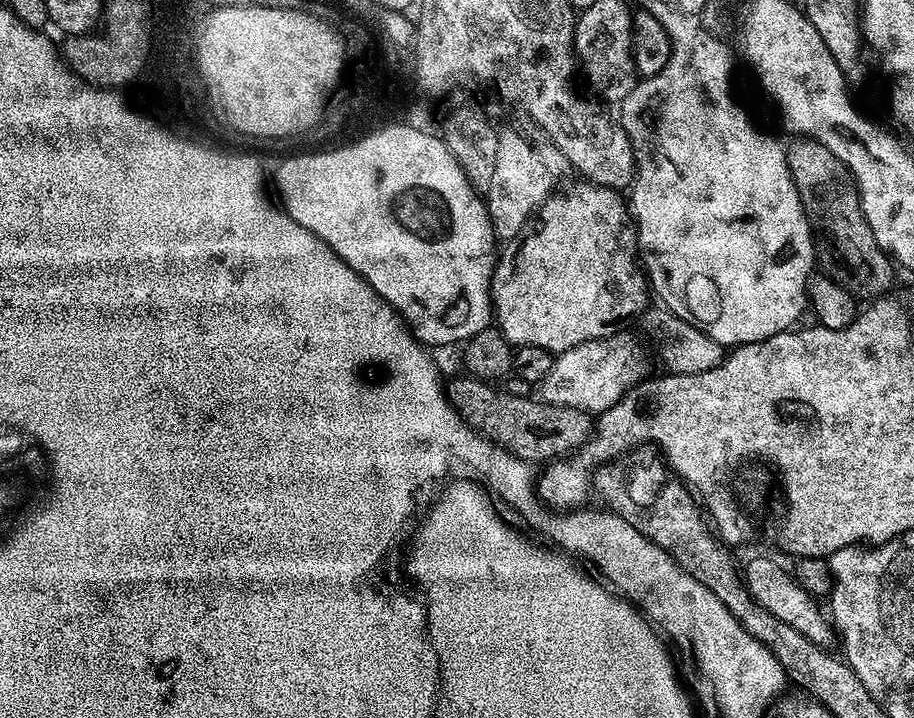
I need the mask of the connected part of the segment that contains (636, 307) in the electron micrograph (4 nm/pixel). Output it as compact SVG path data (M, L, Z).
M579 183L565 192L557 191L540 205L540 225L521 242L516 261L501 263L493 275L494 324L513 346L542 346L559 354L582 342L616 335L631 316L639 317L649 307L648 277L638 259L636 226L625 197L615 188Z

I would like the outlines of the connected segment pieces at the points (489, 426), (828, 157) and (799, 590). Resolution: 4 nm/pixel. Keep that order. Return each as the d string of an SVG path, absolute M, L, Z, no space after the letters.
M464 376L447 381L448 401L470 428L508 452L513 452L518 458L529 462L551 462L567 457L579 450L593 431L594 420L587 412L577 408L554 408L536 398L531 400L528 396L499 392L495 383Z
M809 138L793 139L793 144L787 145L788 169L794 178L794 186L798 190L798 198L804 207L808 224L812 227L812 239L816 242L816 258L823 271L832 279L851 292L857 298L879 298L889 291L892 284L893 261L878 246L874 234L864 217L860 205L860 193L856 191L856 181L840 159L818 140Z
M756 556L748 565L743 565L742 579L744 587L757 603L761 604L774 618L786 622L798 634L802 634L814 644L828 646L833 643L834 629L830 623L829 617L820 613L817 597L812 596L802 588L795 580L793 573L788 568L784 569L776 560L767 560L764 556Z

